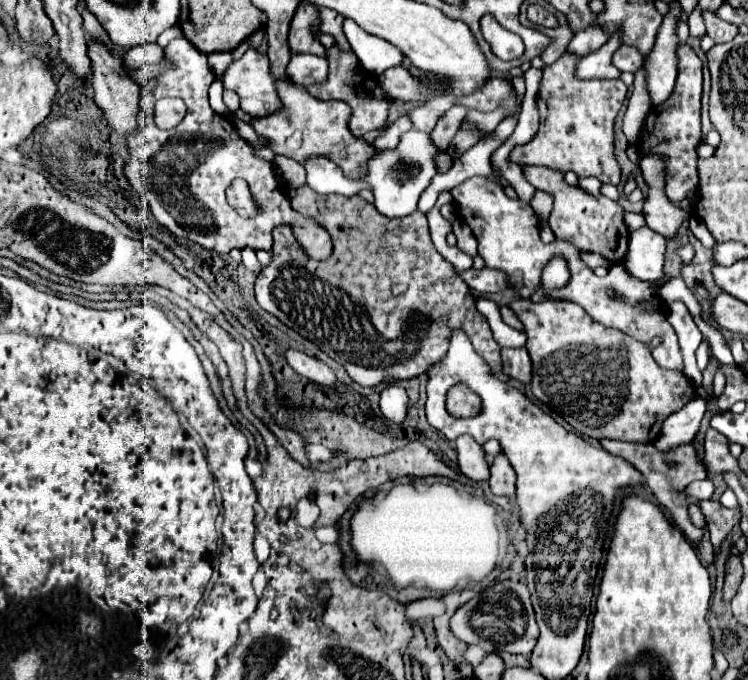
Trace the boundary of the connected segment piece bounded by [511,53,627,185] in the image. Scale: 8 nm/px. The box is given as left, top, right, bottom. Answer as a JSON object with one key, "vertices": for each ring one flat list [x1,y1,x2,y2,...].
{"vertices":[[563,55,555,65,543,69,543,79,539,85,539,95,537,95,537,109,539,109,539,131,537,135,527,143,519,145,511,151,511,161,519,165,541,165,549,167,553,171,573,171,577,177,597,177,601,183,611,183,619,185,621,183,621,167,615,159,615,135,613,135,613,125,615,117,625,101,627,87,621,79,575,79,573,69,579,57,575,55]]}

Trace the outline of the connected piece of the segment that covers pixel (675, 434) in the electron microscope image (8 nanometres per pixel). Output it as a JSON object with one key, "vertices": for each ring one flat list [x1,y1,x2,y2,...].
{"vertices":[[695,397,691,403,687,403,681,411,671,413,659,429,659,437,655,439,655,447,661,453,667,453,675,447,693,443,699,423,707,411,707,403,701,397]]}

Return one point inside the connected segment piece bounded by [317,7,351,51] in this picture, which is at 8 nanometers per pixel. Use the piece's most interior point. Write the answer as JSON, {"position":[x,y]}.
{"position":[331,23]}

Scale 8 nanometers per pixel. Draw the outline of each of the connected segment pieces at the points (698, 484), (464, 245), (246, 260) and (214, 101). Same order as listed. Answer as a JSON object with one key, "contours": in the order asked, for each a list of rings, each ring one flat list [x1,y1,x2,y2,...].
{"contours":[[[711,479,693,481,693,483,689,483,689,485,683,489,683,493,685,493,687,497,695,497,697,501,701,501,701,499,711,499,711,495,713,495,713,483,711,483]],[[455,219,453,223,453,233,457,237,457,247,467,253,469,257,475,257,477,255,477,239,475,235,471,233,471,229,467,227,467,223,463,223,461,219]],[[243,249,241,253,243,253,243,265,245,265,245,269,249,269,249,271,251,271,251,273,255,273,255,275,259,275,259,273,261,273,261,269,263,269,263,265,257,261,255,253,253,253,253,251,249,251,249,249]],[[216,77,209,88,208,95,210,105,215,113,217,113,218,115,226,116,230,112,222,100,223,90,224,87,222,82]]]}

